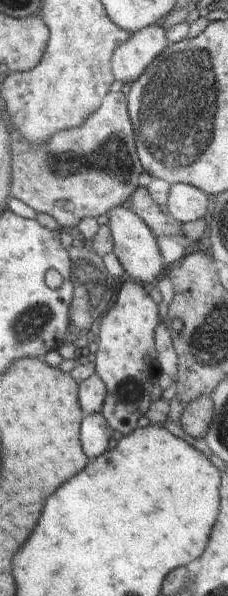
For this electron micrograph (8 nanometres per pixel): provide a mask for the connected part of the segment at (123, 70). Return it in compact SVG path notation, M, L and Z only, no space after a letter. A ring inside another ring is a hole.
M151 25L134 32L114 52L115 80L123 84L133 83L167 47L167 35L163 26Z

